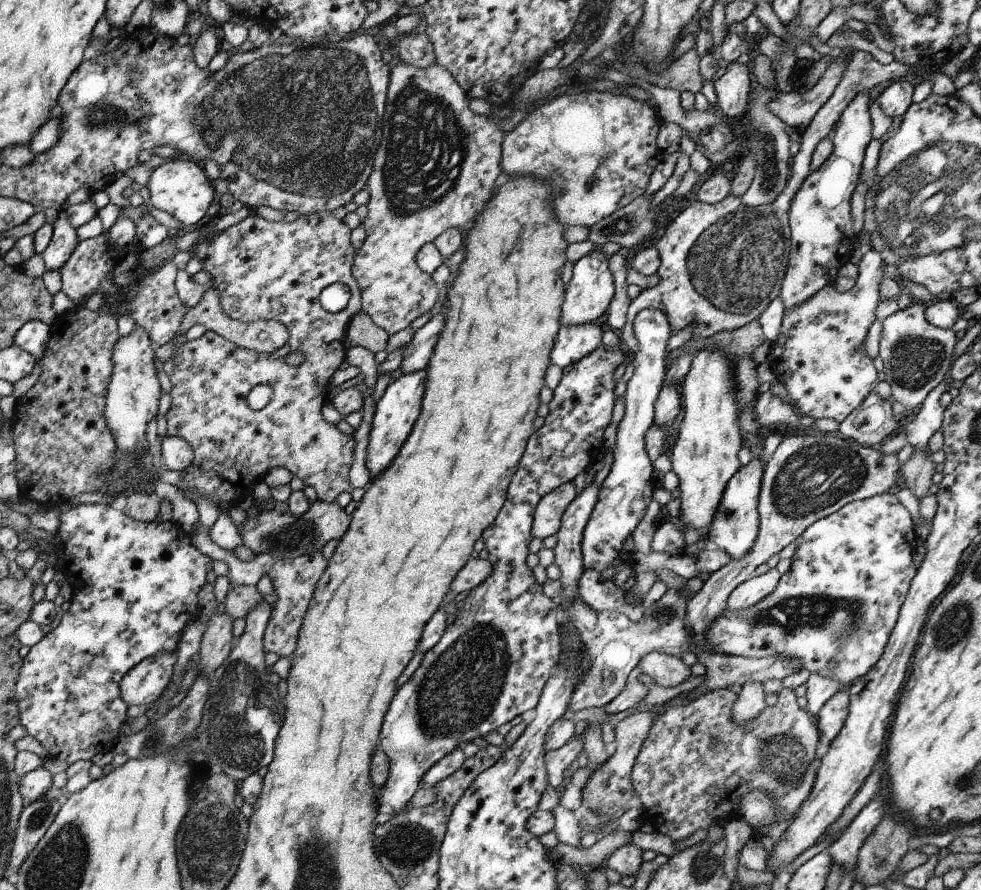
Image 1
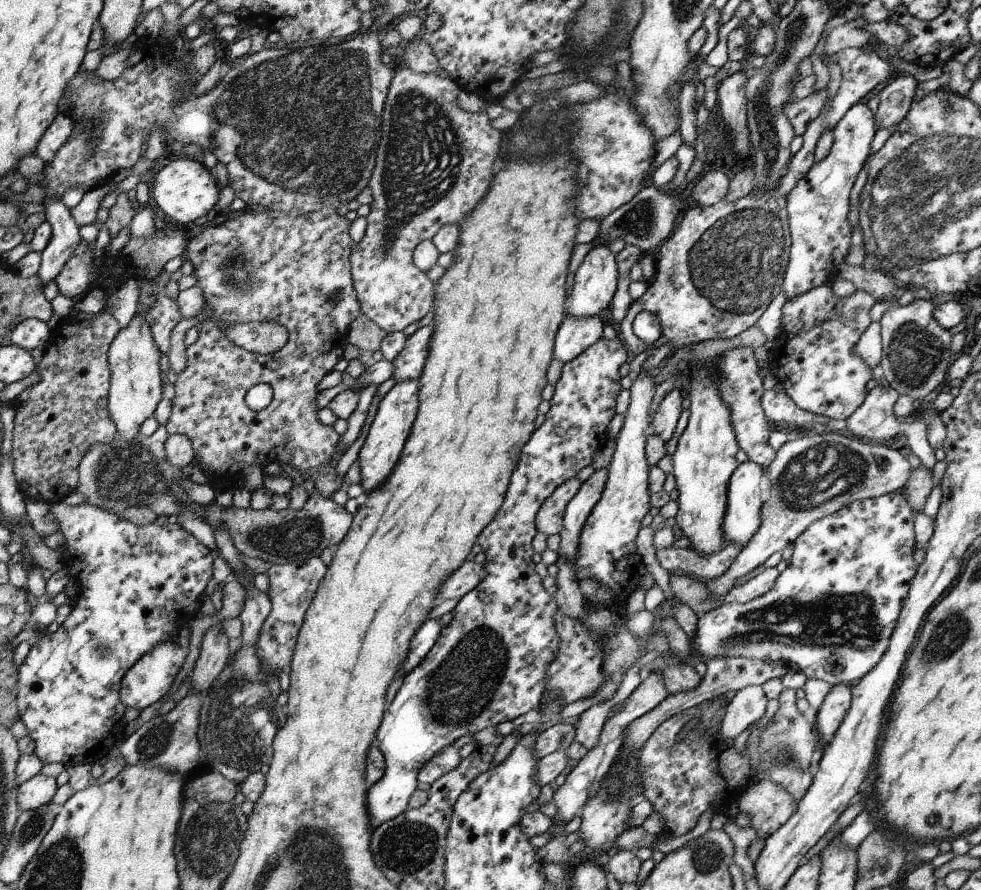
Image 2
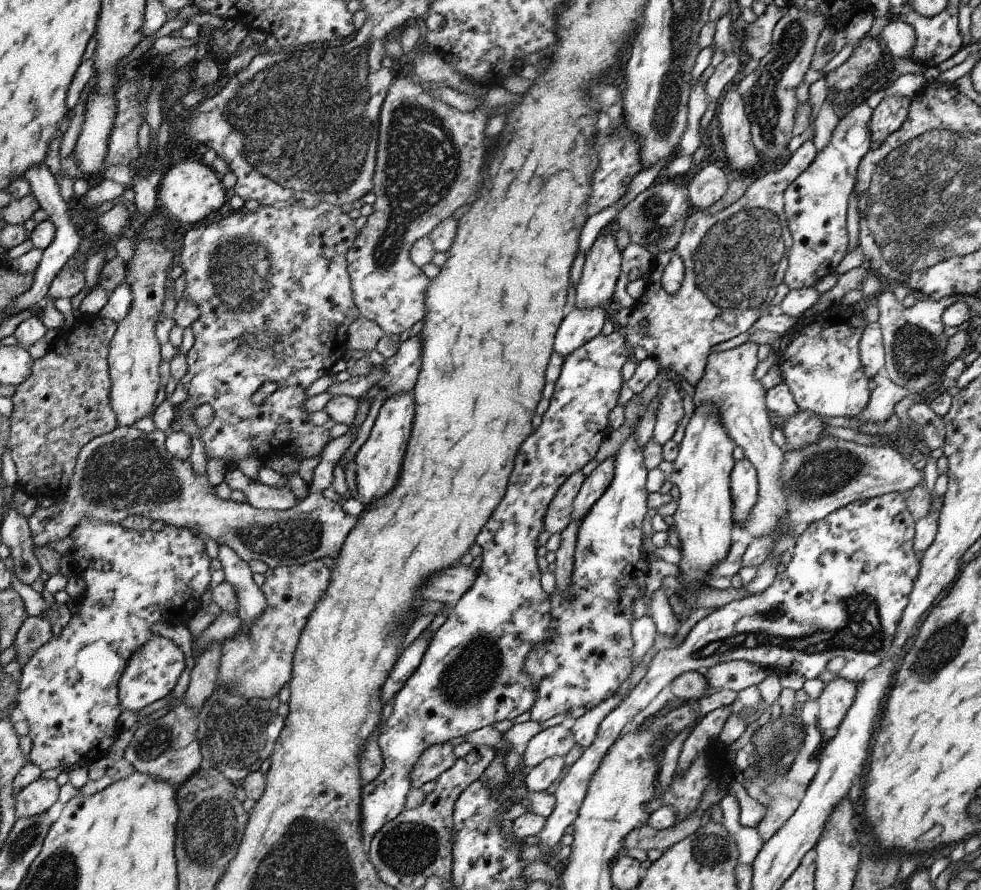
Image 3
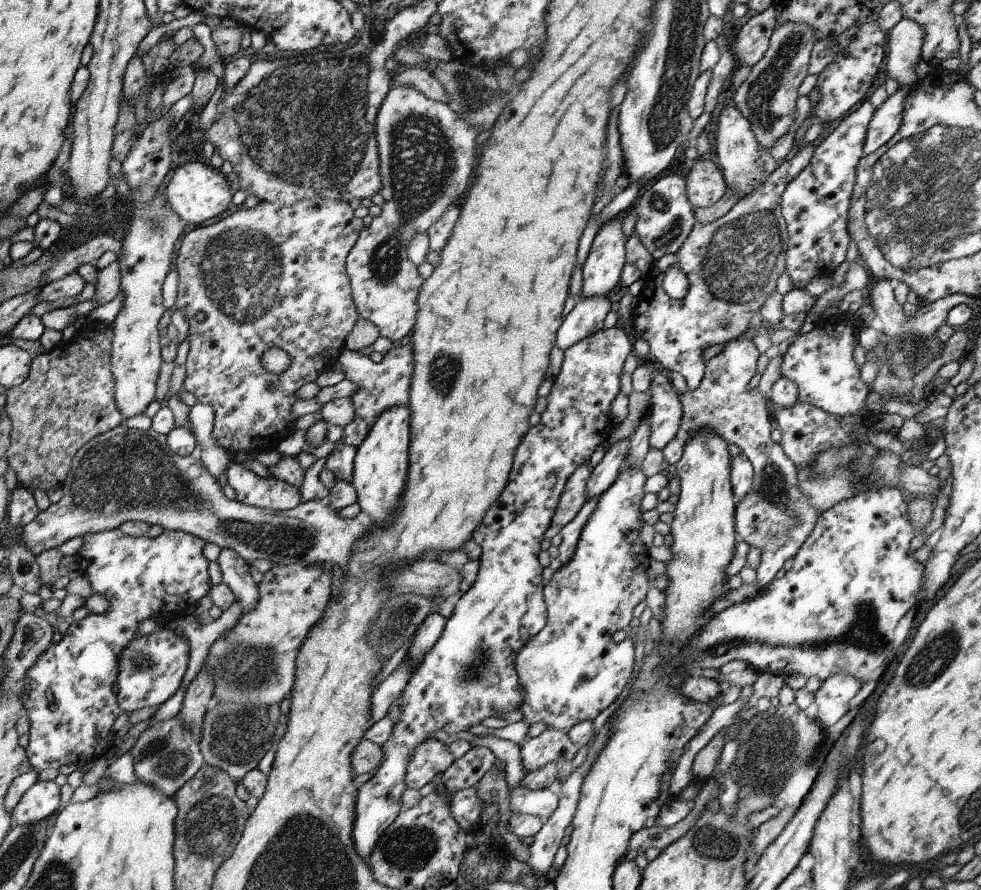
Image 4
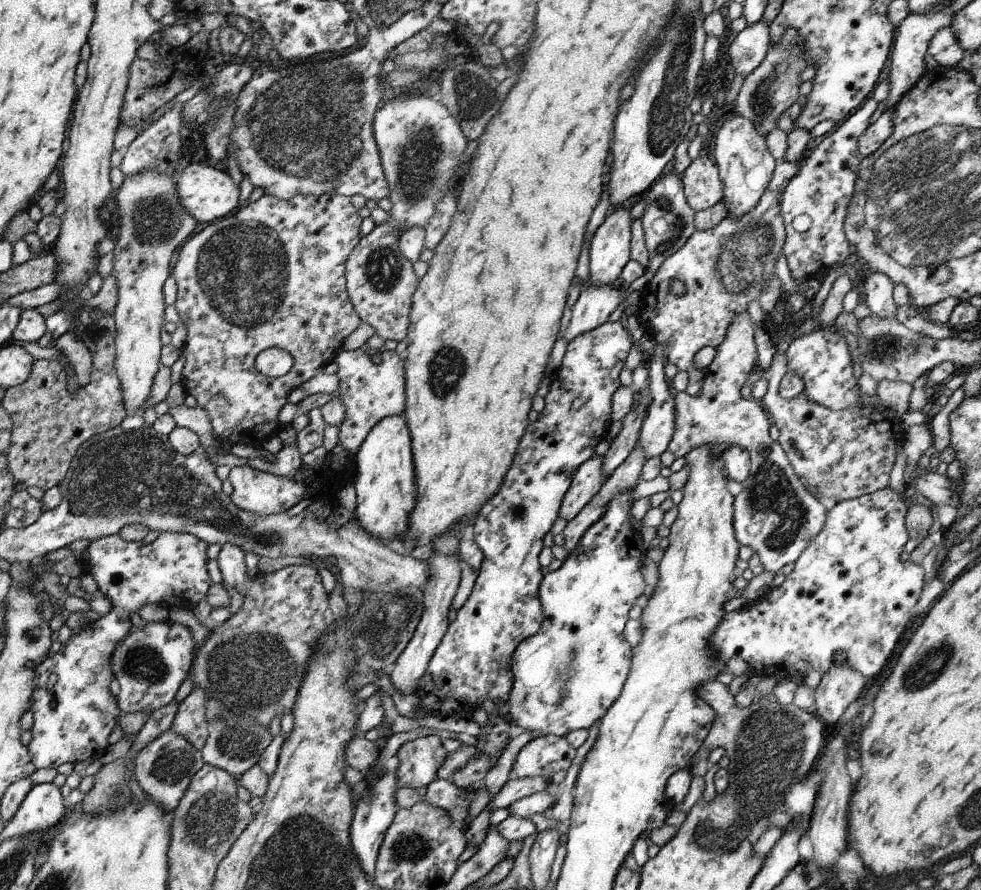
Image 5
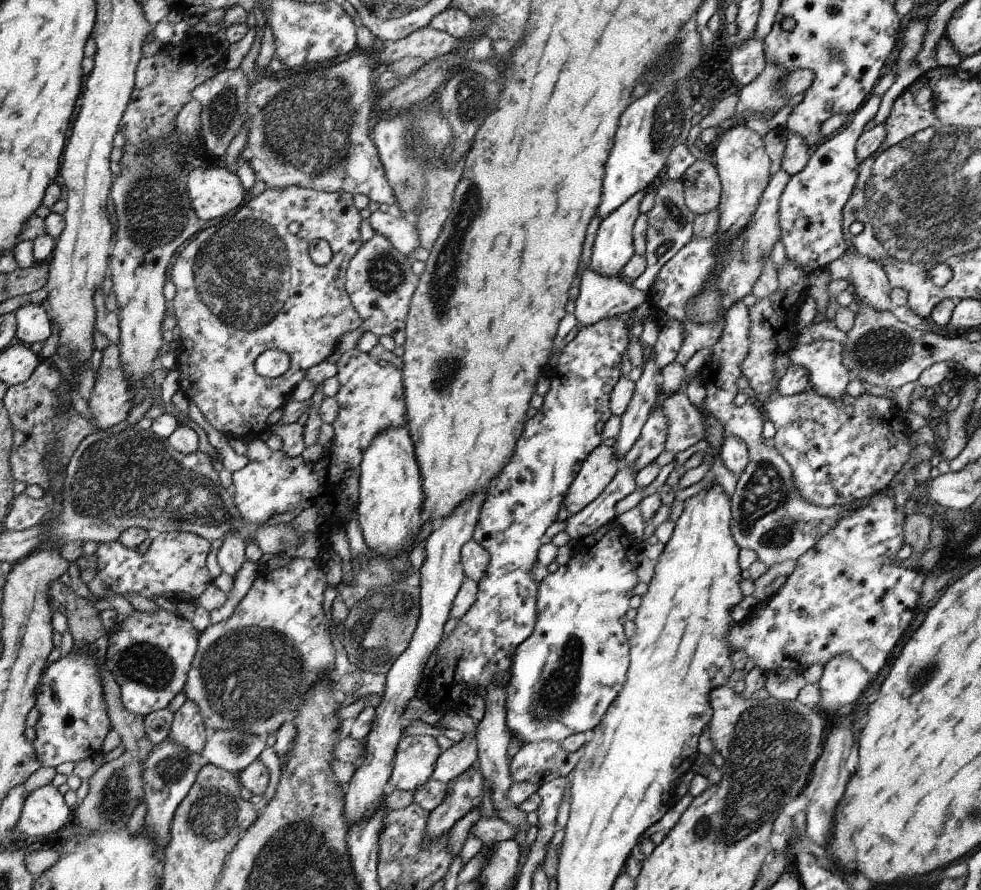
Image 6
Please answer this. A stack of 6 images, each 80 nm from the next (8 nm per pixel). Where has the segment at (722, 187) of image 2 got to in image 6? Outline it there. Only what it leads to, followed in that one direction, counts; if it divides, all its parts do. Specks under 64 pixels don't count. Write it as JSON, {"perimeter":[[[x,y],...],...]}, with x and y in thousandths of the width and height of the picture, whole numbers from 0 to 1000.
{"perimeter":[[[710,180],[698,191],[693,203],[699,231],[708,242],[731,236],[735,224],[735,202],[728,181]]]}

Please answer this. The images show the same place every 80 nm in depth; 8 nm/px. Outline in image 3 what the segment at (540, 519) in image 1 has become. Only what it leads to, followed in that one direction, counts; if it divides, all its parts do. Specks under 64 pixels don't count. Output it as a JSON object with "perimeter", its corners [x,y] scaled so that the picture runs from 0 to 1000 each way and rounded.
{"perimeter":[[[593,527],[588,528],[569,549],[555,581],[556,596],[563,600],[572,599],[581,589],[584,564],[586,557],[589,557],[596,537],[597,535]]]}

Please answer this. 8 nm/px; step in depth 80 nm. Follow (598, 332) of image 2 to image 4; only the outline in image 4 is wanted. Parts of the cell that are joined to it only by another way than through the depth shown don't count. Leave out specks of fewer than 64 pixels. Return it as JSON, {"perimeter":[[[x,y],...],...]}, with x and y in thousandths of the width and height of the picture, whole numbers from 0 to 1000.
{"perimeter":[[[600,333],[590,334],[584,348],[575,360],[575,364],[569,371],[567,387],[569,391],[577,393],[582,387],[606,375],[616,366],[616,357],[622,351],[622,342],[625,333]]]}

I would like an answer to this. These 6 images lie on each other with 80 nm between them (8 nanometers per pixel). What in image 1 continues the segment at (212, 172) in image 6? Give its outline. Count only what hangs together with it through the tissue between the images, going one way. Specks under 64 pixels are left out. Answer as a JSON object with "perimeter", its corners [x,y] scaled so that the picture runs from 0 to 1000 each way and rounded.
{"perimeter":[[[185,176],[159,188],[150,210],[154,228],[160,235],[174,240],[189,257],[199,254],[204,245],[208,245],[210,236],[218,227],[218,211],[214,202],[210,200],[208,191],[202,187],[202,182],[194,178]]]}

